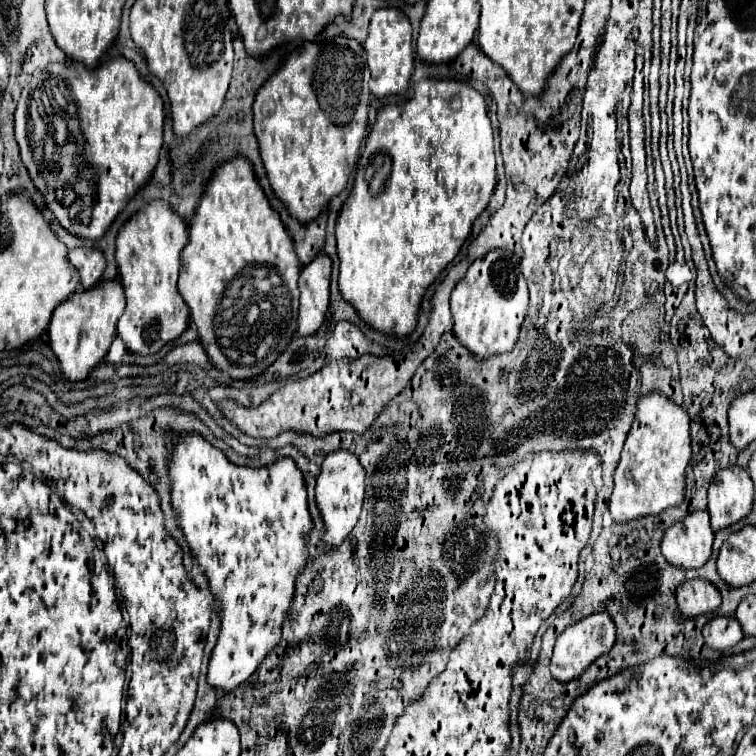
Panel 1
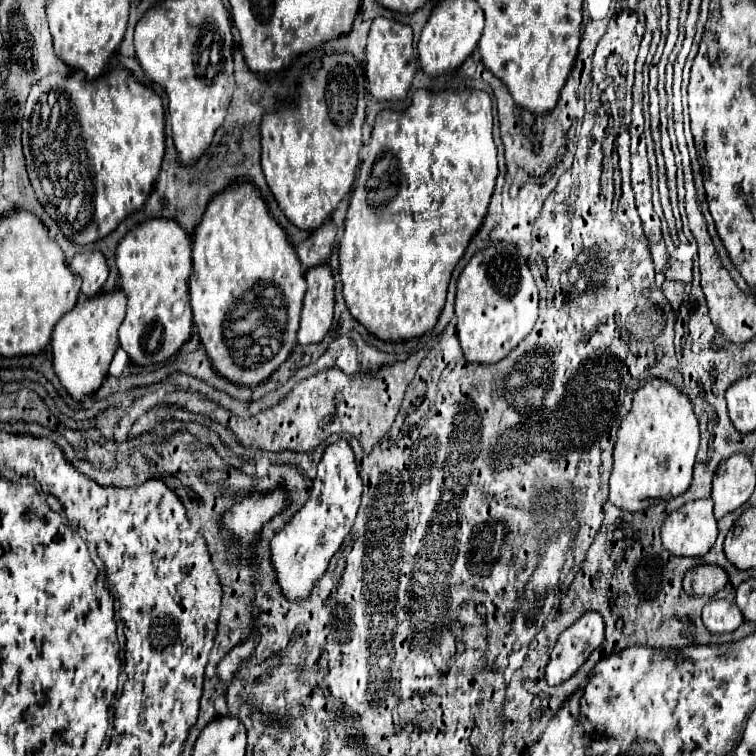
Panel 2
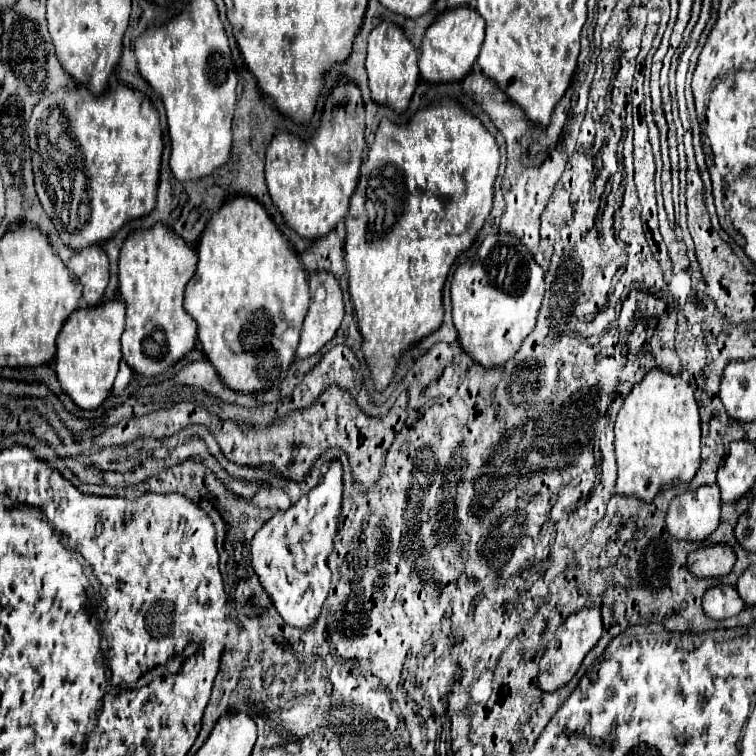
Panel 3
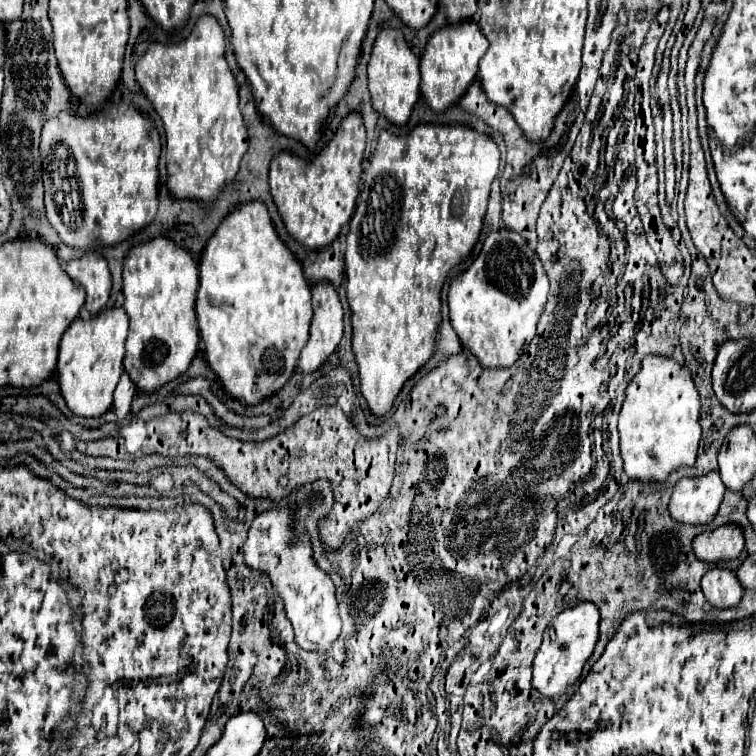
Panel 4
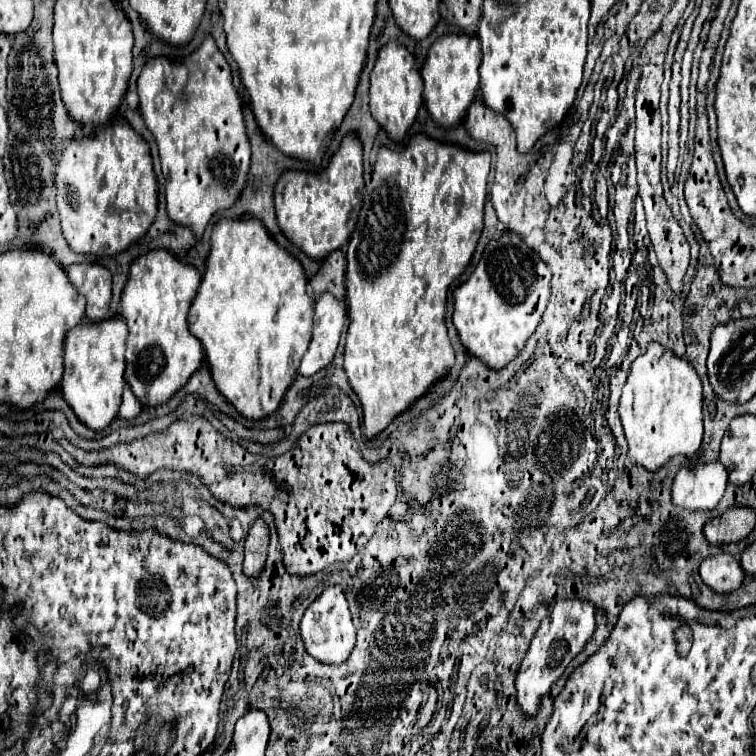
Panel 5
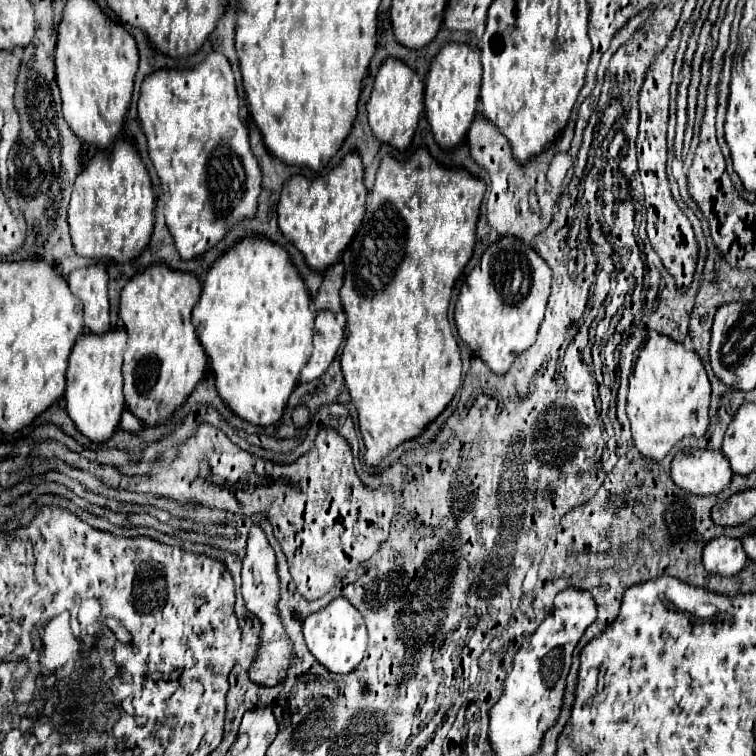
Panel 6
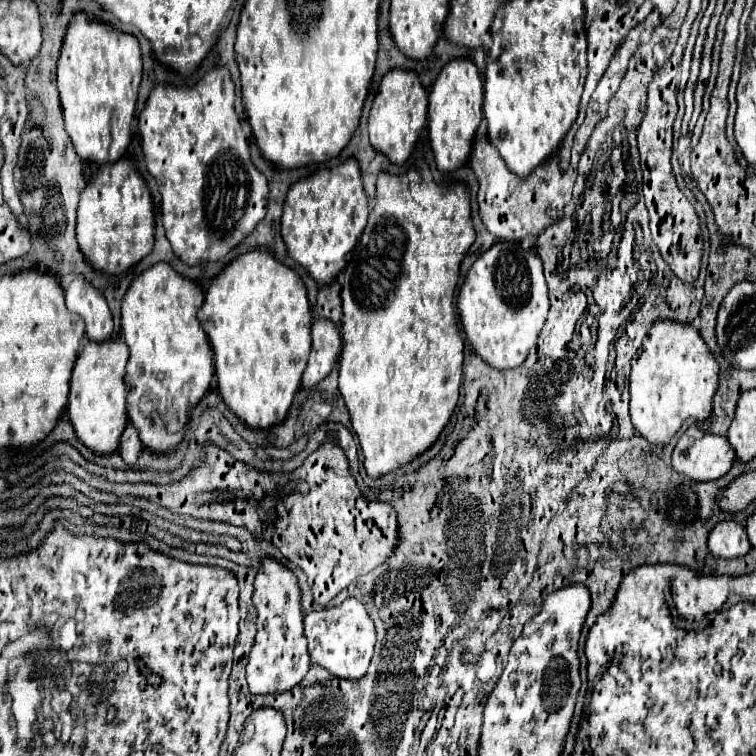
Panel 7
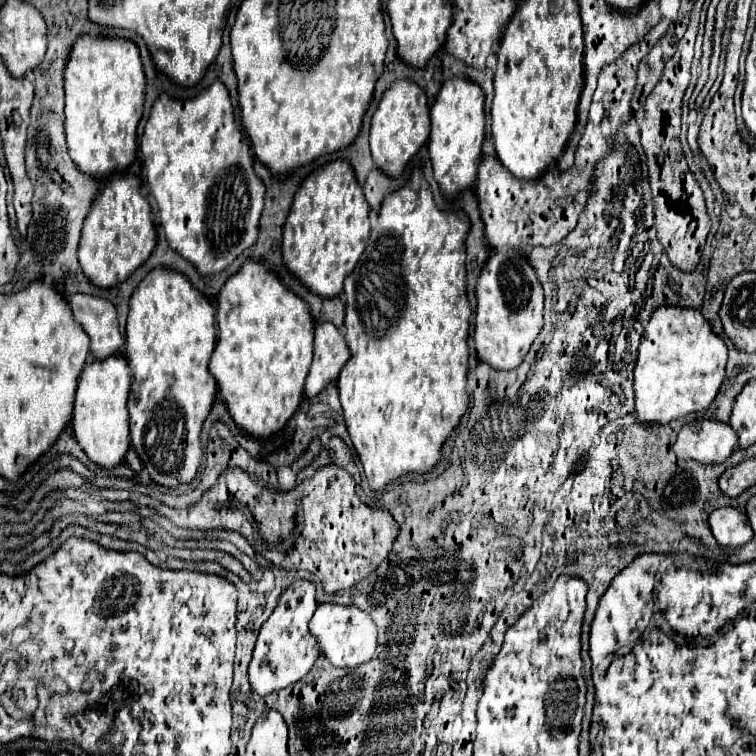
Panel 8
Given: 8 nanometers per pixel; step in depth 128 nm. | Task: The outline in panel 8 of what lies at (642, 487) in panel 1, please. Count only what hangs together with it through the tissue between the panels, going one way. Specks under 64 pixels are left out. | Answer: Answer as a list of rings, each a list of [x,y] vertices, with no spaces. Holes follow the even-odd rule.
[[[658,306],[644,328],[634,368],[636,414],[640,422],[668,424],[674,418],[706,410],[716,398],[726,372],[728,348],[714,334],[700,310],[682,306]]]

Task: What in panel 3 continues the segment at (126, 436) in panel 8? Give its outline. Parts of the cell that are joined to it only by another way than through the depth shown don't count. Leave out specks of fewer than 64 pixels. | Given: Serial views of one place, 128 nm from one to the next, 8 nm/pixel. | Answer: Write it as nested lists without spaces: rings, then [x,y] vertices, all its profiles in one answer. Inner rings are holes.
[[[110,300],[98,308],[80,308],[62,326],[56,346],[56,376],[62,390],[82,410],[96,410],[112,392],[112,384],[122,360],[120,336],[124,332],[126,306],[120,300]]]

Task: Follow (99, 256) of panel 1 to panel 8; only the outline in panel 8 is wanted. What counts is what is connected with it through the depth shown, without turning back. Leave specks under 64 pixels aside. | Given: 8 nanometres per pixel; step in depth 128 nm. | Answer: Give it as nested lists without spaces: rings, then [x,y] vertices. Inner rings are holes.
[[[74,294],[70,298],[70,308],[90,336],[90,354],[94,360],[104,360],[122,348],[124,338],[118,330],[116,308],[112,302],[88,294]]]

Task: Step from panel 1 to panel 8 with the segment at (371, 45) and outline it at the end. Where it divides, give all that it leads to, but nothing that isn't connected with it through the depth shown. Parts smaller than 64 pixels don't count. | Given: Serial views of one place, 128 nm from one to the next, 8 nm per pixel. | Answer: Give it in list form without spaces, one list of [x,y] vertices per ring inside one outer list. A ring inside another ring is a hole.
[[[410,80],[394,82],[394,86],[390,86],[382,96],[372,116],[370,148],[374,164],[390,178],[400,176],[406,164],[414,158],[414,154],[426,144],[428,134],[430,134],[430,106],[424,90]]]

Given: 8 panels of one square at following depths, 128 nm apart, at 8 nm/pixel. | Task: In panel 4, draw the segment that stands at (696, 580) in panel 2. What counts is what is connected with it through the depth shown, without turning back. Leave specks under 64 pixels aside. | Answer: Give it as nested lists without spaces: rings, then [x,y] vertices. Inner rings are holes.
[[[724,524],[712,532],[702,532],[696,536],[692,548],[696,556],[706,562],[732,560],[744,548],[744,534],[738,524]]]

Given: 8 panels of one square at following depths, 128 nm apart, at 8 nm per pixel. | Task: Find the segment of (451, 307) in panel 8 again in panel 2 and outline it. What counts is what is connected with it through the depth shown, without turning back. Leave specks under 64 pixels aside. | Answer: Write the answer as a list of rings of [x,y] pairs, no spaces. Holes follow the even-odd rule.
[[[416,90],[414,102],[406,108],[404,114],[386,114],[382,110],[376,116],[376,124],[372,130],[372,138],[368,144],[368,152],[362,158],[358,180],[350,198],[346,222],[344,222],[344,238],[340,242],[340,276],[344,282],[344,298],[348,304],[350,314],[376,338],[386,342],[398,340],[412,340],[430,332],[446,302],[446,288],[452,276],[454,266],[462,258],[470,238],[482,226],[484,216],[488,212],[490,196],[498,176],[498,160],[496,160],[496,146],[492,140],[492,102],[490,96],[482,90],[462,90],[462,92],[430,92],[430,90]]]

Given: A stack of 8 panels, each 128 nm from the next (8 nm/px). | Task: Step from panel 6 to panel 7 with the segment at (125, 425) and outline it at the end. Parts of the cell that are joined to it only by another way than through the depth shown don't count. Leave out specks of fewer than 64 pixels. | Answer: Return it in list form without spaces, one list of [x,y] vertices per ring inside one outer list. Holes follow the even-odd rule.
[[[128,424],[122,438],[120,438],[120,456],[128,466],[134,466],[140,452],[142,452],[142,444],[138,440],[138,432],[132,424]]]

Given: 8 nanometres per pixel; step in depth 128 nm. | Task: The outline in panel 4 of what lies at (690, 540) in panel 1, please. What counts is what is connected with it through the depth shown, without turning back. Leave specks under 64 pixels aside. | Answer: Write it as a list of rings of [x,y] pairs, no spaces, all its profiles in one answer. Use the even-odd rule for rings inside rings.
[[[716,470],[696,478],[680,478],[670,498],[670,516],[684,524],[712,522],[724,498],[724,490]]]

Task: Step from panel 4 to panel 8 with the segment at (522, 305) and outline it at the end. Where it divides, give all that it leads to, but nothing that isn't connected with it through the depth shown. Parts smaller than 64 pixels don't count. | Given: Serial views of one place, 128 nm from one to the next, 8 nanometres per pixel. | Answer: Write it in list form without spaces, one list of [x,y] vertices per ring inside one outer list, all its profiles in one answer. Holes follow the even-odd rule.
[[[518,250],[492,252],[476,288],[478,304],[474,308],[474,344],[478,358],[496,370],[516,368],[528,354],[532,342],[542,330],[544,294],[542,286],[526,262],[526,256]]]

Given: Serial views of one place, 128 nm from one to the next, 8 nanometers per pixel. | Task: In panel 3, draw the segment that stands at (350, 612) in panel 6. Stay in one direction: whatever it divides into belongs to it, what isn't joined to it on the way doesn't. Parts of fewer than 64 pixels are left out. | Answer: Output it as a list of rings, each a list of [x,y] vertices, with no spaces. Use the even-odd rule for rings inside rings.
[[[332,462],[316,488],[304,494],[288,510],[274,514],[252,538],[252,566],[262,588],[272,598],[282,620],[300,630],[308,630],[316,624],[328,596],[330,568],[326,558],[332,552],[338,528],[340,498],[342,466],[340,462]]]

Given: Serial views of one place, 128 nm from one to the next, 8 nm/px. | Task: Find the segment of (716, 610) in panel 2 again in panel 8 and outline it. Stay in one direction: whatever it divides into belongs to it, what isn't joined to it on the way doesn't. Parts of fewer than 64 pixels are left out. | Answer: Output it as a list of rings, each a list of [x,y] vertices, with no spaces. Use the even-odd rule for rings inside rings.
[[[732,506],[714,510],[712,516],[708,516],[708,524],[712,528],[714,538],[724,548],[740,548],[748,544],[754,536],[746,512]]]

